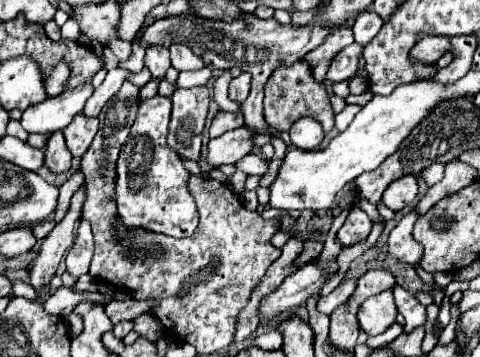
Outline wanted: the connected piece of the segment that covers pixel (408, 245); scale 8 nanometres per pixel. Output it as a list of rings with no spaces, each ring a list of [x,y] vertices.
[[[411,210],[399,220],[399,224],[389,234],[389,254],[401,262],[409,262],[411,266],[415,266],[423,254],[423,248],[411,236],[411,230],[417,218],[419,214]]]

